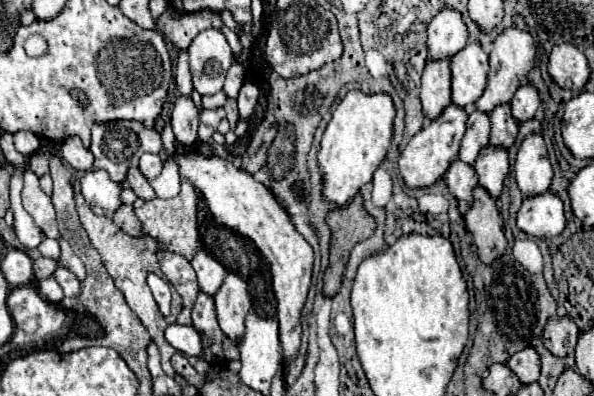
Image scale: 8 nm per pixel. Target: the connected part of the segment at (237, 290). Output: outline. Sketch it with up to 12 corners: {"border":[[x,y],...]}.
{"border":[[228,273],[216,297],[220,329],[236,341],[252,307],[248,285]]}

